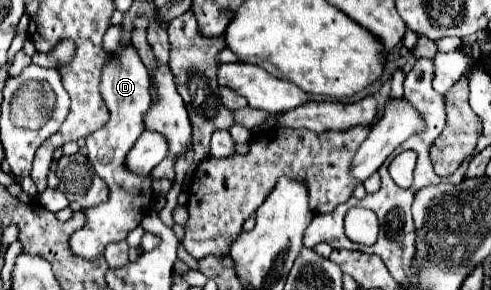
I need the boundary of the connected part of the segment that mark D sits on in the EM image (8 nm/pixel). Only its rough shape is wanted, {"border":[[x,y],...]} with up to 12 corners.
{"border":[[134,47],[104,65],[110,121],[86,139],[108,201],[82,209],[74,255],[94,261],[154,205],[152,175],[126,169],[152,105]]}

